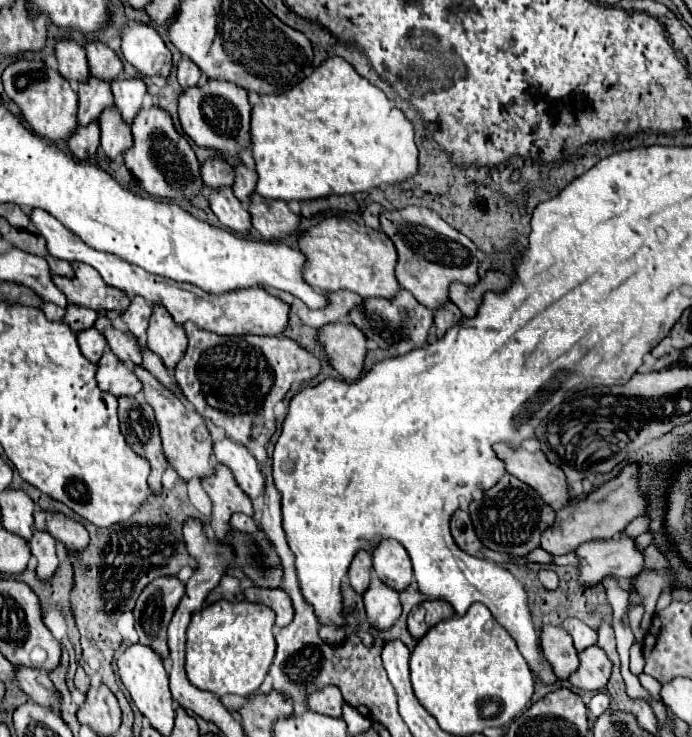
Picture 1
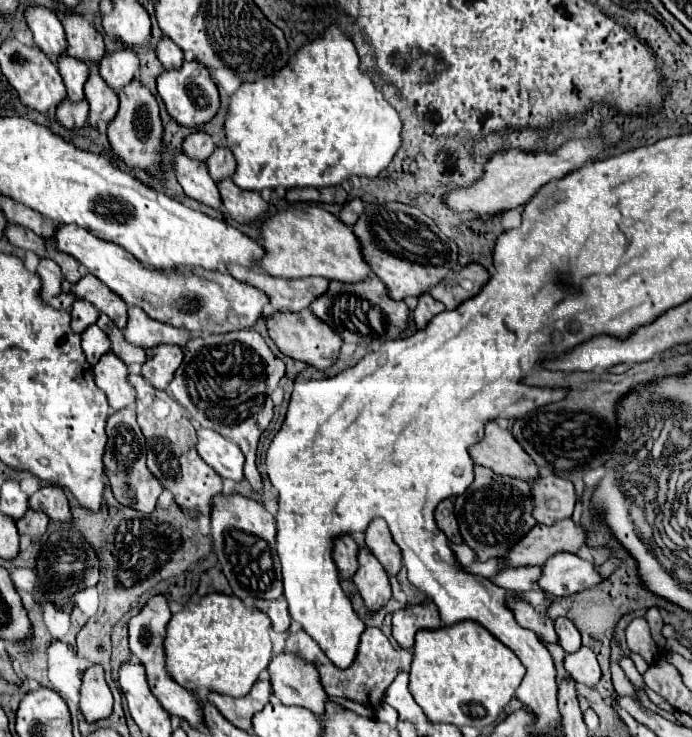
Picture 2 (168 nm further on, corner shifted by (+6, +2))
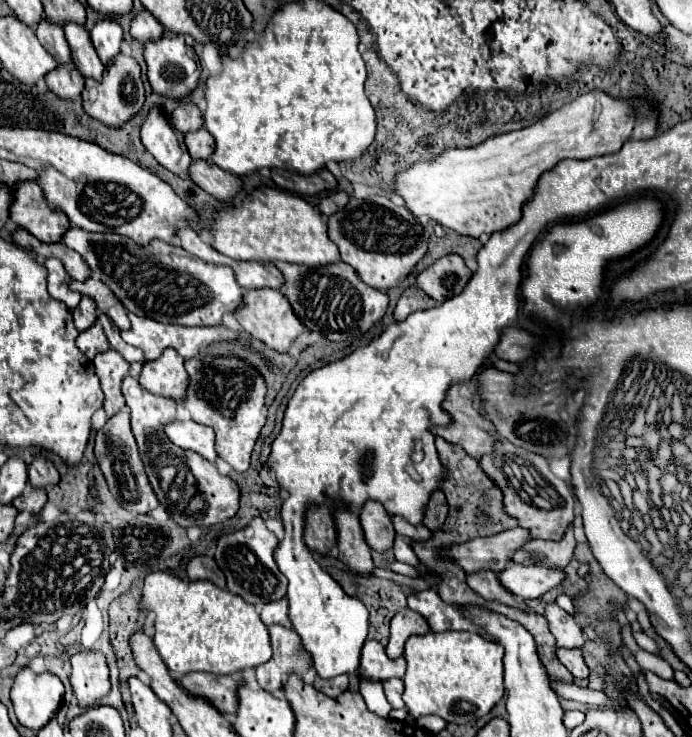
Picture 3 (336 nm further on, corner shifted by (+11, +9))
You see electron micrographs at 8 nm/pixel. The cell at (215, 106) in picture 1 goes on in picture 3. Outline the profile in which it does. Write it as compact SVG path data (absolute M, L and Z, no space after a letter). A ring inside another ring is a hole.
M165 33L163 39L159 39L155 43L147 43L145 45L145 61L147 61L149 83L151 83L153 91L159 95L165 95L171 99L185 99L199 85L201 65L197 61L197 53L193 47L189 47L185 43L185 39L181 35Z

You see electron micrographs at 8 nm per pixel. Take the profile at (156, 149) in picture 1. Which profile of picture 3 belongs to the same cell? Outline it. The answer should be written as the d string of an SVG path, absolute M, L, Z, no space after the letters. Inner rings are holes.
M117 55L117 59L105 69L105 79L101 83L93 83L91 79L85 81L83 109L87 115L105 123L107 127L121 129L127 121L131 121L141 111L143 103L145 103L145 89L141 81L141 69L133 57Z

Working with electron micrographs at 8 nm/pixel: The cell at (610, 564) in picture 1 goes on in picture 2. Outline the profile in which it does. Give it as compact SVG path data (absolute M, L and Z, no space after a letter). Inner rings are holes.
M560 552L542 564L542 576L536 580L536 586L560 598L594 588L600 582L602 578L592 562L586 562L576 554Z

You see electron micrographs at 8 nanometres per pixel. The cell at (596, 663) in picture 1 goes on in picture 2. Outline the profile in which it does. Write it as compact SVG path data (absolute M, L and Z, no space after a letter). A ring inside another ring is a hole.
M582 646L578 652L574 654L566 654L564 658L564 666L568 670L568 674L586 686L596 686L600 680L600 666L596 662L596 656L590 648Z

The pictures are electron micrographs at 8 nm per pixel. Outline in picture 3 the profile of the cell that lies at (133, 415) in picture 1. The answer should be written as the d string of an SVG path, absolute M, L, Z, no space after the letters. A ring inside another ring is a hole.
M123 409L117 415L113 415L111 419L107 419L105 427L97 431L95 437L95 457L97 463L107 479L109 491L111 495L127 509L133 513L149 513L151 509L157 507L157 495L151 489L151 483L145 475L143 469L143 461L139 457L139 449L135 443L135 437L131 433L131 425L129 425L129 411Z

